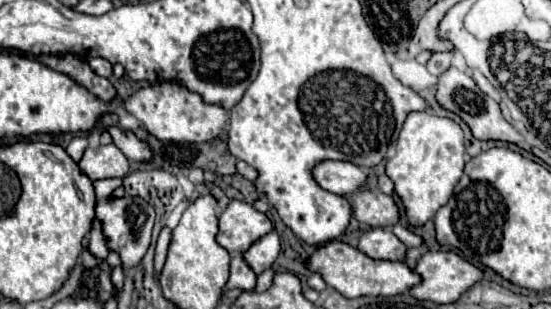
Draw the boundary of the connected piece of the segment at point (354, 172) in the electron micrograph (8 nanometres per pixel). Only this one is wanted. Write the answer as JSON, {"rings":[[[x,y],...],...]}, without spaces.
{"rings":[[[335,160],[319,162],[313,168],[313,176],[321,188],[341,196],[355,194],[367,182],[367,174],[363,172],[363,168],[351,162],[335,162]]]}

